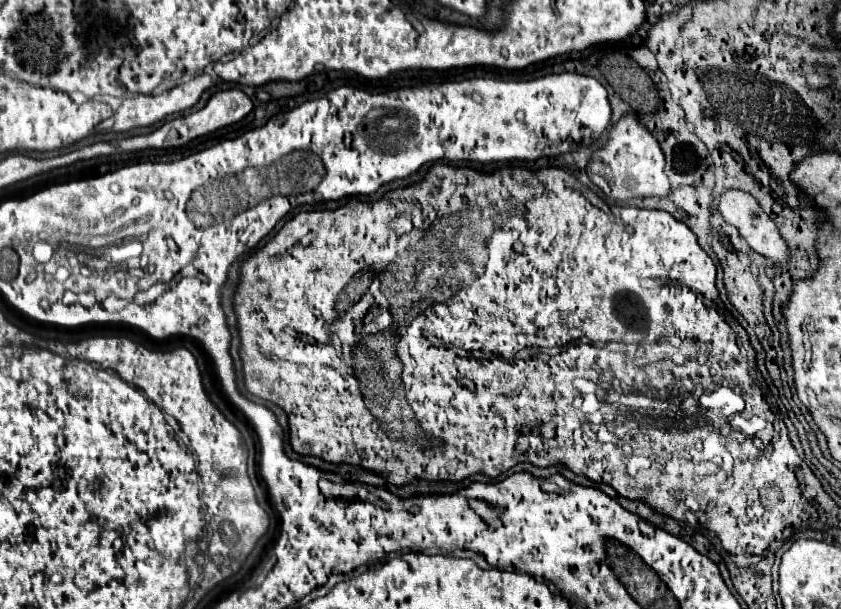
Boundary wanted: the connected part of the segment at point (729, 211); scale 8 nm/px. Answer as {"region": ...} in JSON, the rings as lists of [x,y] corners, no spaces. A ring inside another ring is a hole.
{"region":[[[726,192],[720,196],[718,210],[728,224],[738,228],[740,236],[752,250],[770,258],[776,264],[786,264],[790,258],[786,242],[780,238],[776,224],[760,210],[756,200],[746,192]]]}

